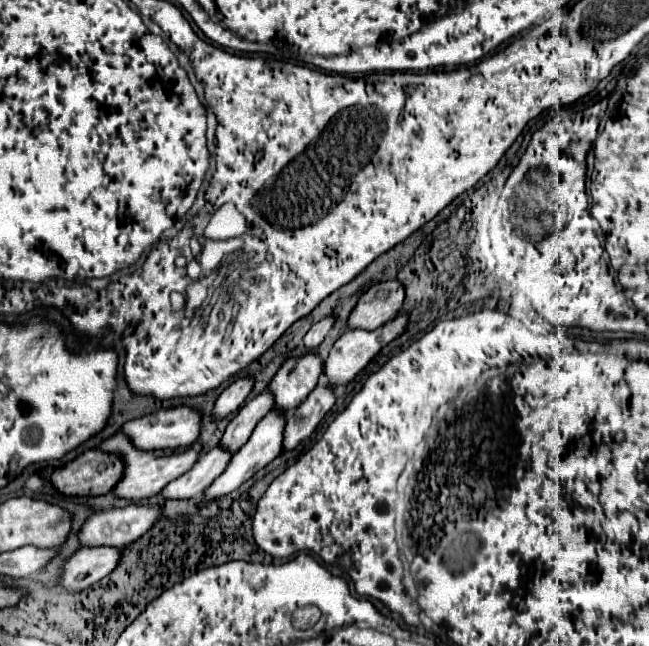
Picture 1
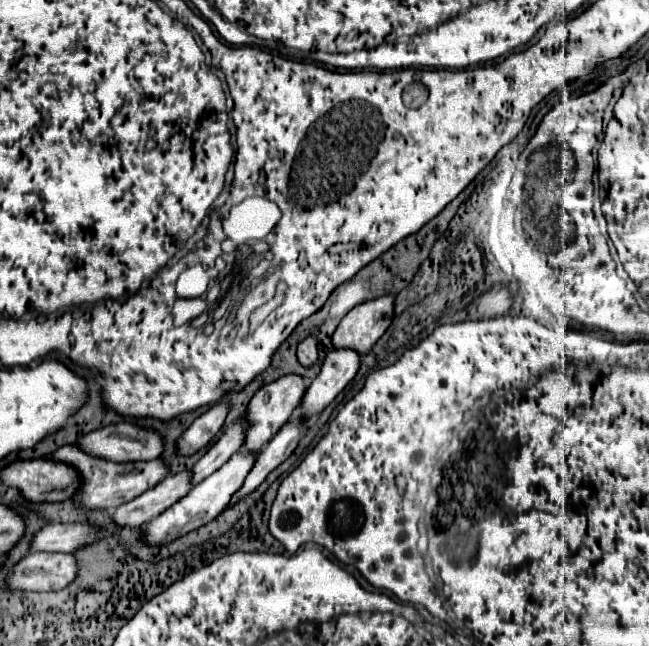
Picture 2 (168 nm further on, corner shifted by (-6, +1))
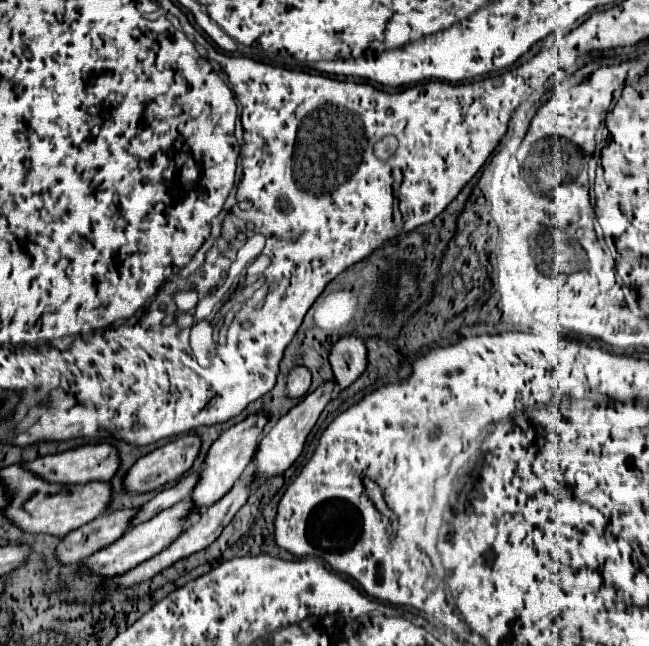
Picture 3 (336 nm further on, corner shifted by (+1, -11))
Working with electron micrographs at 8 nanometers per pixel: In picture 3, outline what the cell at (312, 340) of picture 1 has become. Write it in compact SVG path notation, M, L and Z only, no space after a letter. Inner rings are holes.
M305 366L293 368L291 374L287 376L287 396L291 400L297 400L297 398L305 396L309 386L311 386L311 372Z

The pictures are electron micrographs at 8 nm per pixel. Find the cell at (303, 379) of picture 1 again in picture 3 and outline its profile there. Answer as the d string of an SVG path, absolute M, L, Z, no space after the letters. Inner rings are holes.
M253 414L247 420L243 420L243 422L235 424L235 426L231 426L229 430L225 430L213 442L213 446L207 452L207 458L205 458L203 470L199 474L199 480L197 480L197 484L195 484L195 488L191 490L191 496L189 496L189 500L193 502L193 506L197 510L209 508L211 504L215 504L217 500L221 500L233 488L233 484L237 482L237 478L249 466L249 462L253 458L253 452L257 450L257 440L259 440L265 424L267 424L267 416L265 414Z

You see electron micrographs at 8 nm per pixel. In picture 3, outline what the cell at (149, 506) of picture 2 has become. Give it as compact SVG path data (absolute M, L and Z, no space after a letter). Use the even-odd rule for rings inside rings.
M119 510L111 514L97 516L93 522L69 532L55 548L55 556L61 564L77 564L99 548L109 546L131 528L131 518L135 510Z

